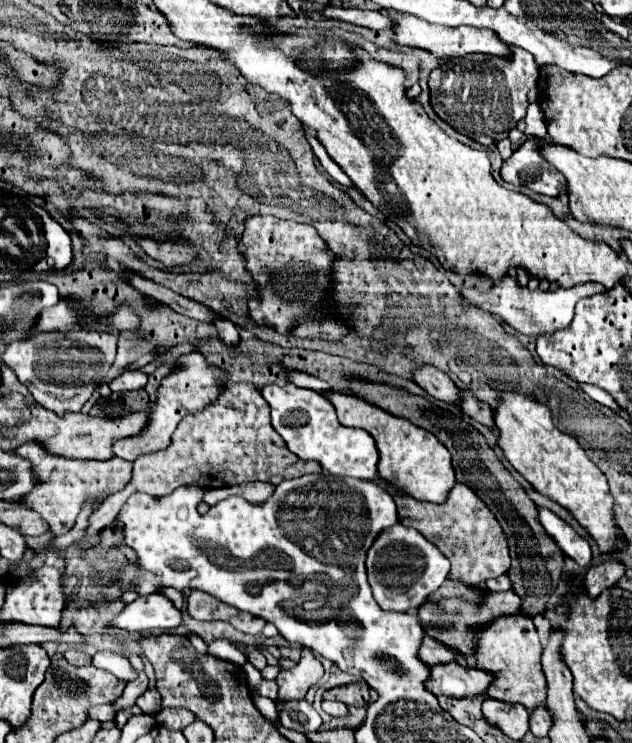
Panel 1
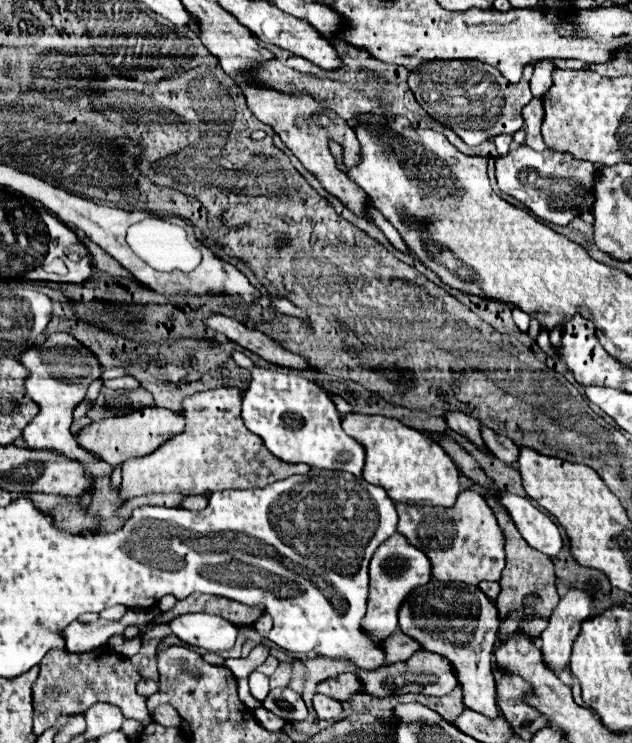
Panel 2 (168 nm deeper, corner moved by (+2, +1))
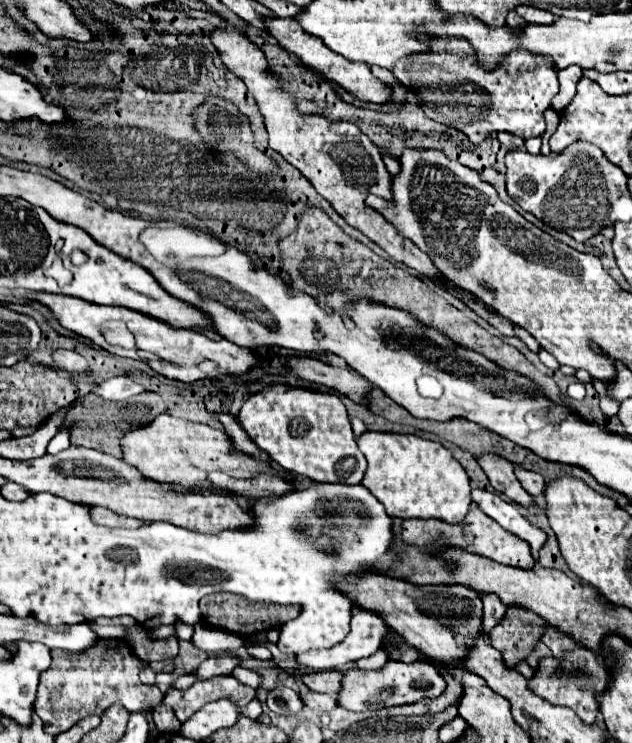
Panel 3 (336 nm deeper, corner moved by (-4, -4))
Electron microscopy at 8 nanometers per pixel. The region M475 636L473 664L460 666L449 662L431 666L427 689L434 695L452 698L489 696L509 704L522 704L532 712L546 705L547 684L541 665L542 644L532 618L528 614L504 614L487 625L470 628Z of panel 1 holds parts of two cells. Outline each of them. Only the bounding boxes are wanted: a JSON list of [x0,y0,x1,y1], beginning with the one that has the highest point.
[[470,614,547,712],[427,662,494,698]]

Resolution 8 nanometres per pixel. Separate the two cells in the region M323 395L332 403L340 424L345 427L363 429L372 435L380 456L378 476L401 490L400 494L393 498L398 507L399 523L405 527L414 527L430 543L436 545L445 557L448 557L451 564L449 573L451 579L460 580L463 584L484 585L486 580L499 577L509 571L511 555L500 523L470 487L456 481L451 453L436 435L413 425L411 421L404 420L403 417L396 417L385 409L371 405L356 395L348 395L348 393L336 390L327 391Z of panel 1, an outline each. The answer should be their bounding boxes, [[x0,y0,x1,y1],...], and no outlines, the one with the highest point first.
[[326,391,457,504],[393,483,511,585]]

